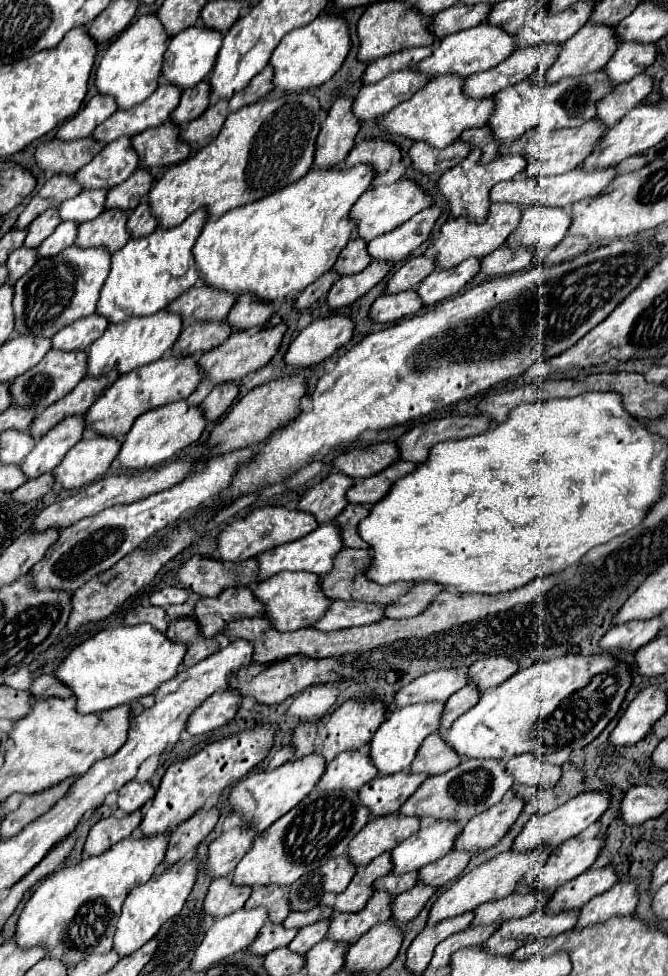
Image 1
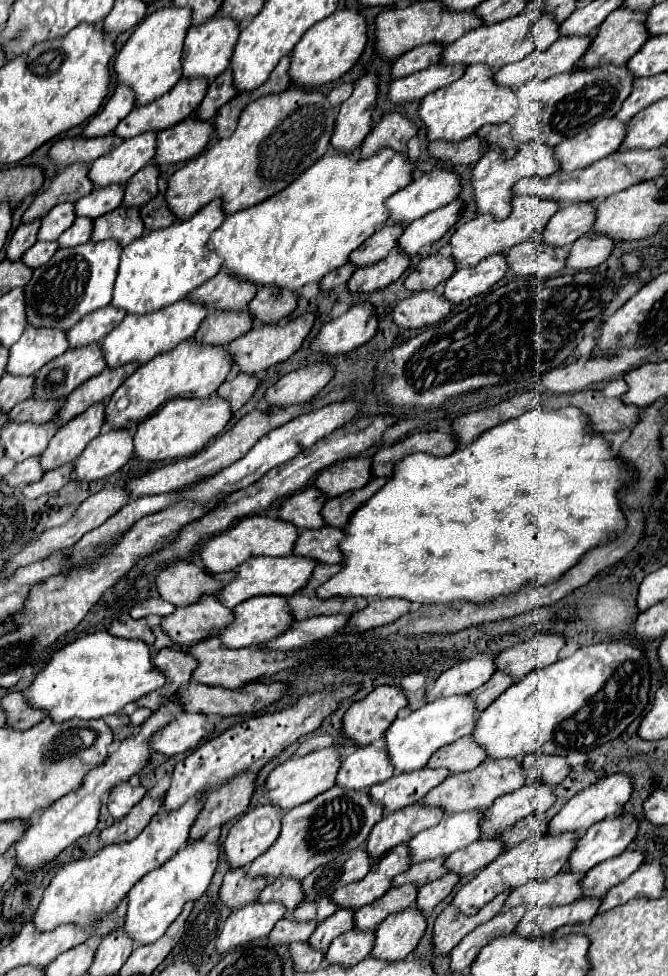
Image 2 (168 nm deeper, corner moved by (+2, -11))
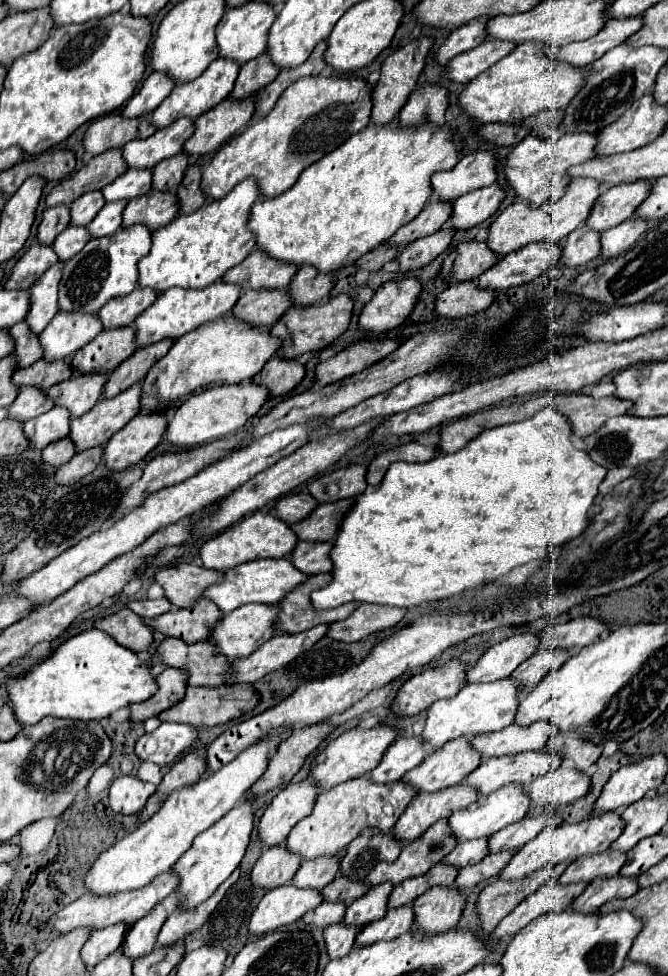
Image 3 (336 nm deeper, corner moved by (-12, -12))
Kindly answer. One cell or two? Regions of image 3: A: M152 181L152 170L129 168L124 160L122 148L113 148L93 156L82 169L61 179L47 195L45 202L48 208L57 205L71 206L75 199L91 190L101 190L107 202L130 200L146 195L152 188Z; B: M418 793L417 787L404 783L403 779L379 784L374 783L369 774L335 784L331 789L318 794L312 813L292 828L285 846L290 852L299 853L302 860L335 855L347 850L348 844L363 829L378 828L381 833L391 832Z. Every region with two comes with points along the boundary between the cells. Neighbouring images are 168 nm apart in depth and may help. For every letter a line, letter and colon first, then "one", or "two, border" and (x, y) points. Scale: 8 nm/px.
A: two, border (128, 167), (115, 179), (101, 190)
B: one

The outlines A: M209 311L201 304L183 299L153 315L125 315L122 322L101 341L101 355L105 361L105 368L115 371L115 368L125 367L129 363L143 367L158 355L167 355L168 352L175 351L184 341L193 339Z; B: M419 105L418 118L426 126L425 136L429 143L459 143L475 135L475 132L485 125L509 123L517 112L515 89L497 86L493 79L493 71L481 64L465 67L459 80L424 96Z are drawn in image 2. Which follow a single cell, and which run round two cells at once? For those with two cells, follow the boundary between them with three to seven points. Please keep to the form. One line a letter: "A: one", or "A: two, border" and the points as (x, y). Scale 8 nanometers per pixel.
A: one
B: one

